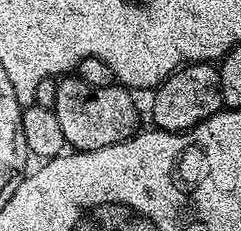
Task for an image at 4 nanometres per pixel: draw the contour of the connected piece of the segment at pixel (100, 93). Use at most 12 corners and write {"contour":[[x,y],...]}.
{"contour":[[61,76],[55,110],[66,146],[93,153],[136,136],[125,86]]}

